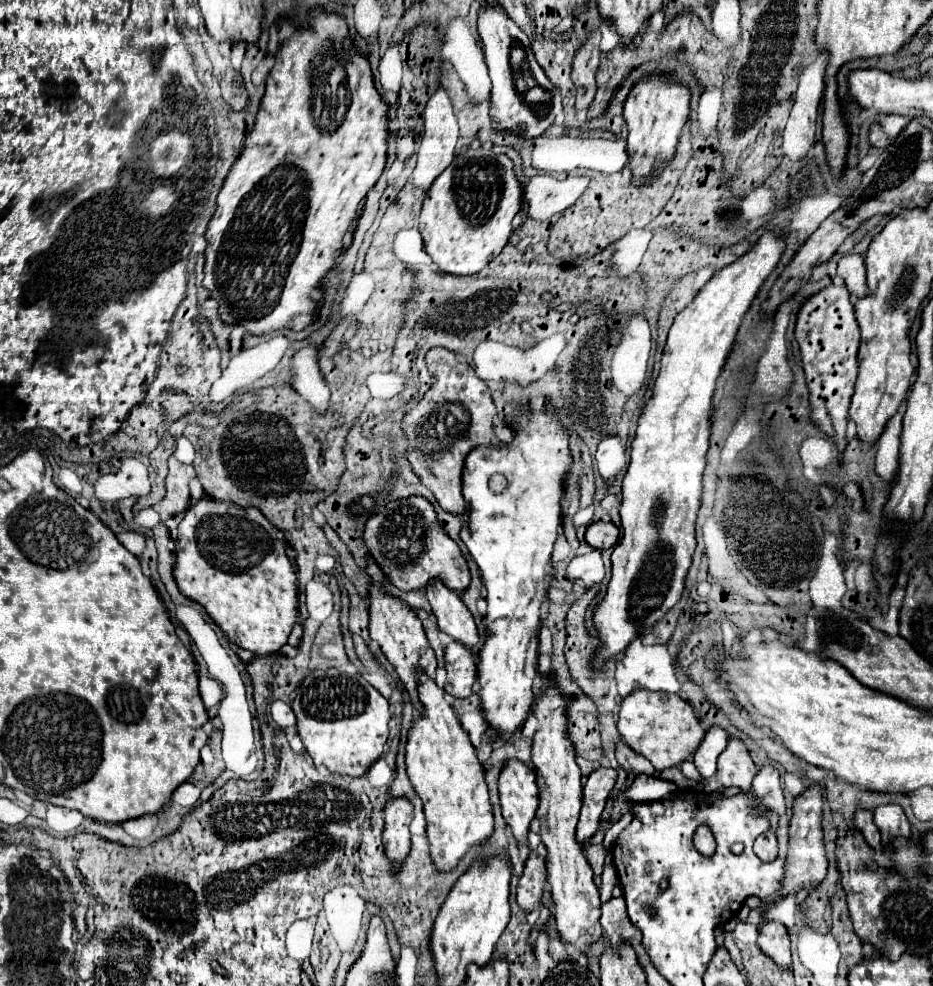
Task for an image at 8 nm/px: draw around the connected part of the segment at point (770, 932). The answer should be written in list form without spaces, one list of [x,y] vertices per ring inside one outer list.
[[[767,920],[759,924],[759,936],[757,936],[757,946],[773,958],[781,968],[791,966],[791,942],[787,928],[777,922],[777,920]]]

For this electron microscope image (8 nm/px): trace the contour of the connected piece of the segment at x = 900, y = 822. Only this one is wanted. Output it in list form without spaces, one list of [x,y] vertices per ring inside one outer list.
[[[887,804],[875,808],[875,824],[883,834],[883,842],[889,842],[891,838],[911,836],[911,824],[903,812],[901,806],[897,804]]]

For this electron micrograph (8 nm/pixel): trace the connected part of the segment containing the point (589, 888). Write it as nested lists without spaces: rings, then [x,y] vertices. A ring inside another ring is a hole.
[[[543,684],[543,694],[537,698],[535,718],[539,720],[539,730],[533,736],[531,762],[537,770],[537,786],[541,804],[535,820],[531,822],[531,832],[537,832],[547,846],[547,872],[555,902],[555,918],[561,940],[573,944],[579,952],[589,944],[597,942],[601,936],[599,924],[599,890],[593,882],[593,870],[585,856],[585,848],[577,842],[577,820],[581,810],[581,772],[575,762],[575,750],[567,738],[567,718],[565,700],[555,688]]]

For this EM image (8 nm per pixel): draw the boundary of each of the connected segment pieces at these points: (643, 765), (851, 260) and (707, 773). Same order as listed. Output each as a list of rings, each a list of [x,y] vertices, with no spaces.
[[[617,742],[617,762],[627,770],[627,772],[635,772],[635,774],[657,774],[651,766],[651,762],[647,762],[647,758],[643,758],[641,754],[637,754],[633,748],[629,748],[627,742]]]
[[[847,254],[839,260],[837,274],[841,280],[847,284],[849,292],[853,298],[865,296],[867,294],[867,284],[865,284],[865,260],[861,254]]]
[[[711,726],[701,742],[701,746],[695,752],[695,766],[701,772],[703,778],[711,778],[717,774],[717,758],[727,746],[727,732],[719,726]]]

